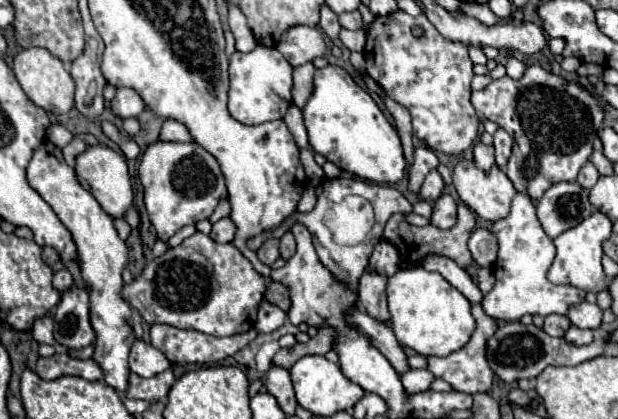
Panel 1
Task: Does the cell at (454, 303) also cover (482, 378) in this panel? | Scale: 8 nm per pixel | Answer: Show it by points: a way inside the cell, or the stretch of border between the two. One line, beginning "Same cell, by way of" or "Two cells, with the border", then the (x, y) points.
Two cells, with the border (427, 356), (445, 357), (454, 351), (458, 351), (458, 349), (461, 349), (468, 343), (476, 328), (476, 320), (471, 312), (471, 304)

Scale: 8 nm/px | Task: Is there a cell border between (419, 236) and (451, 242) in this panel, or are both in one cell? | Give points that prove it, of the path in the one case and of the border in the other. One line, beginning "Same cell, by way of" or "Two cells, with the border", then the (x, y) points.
Same cell, by way of (435, 234)

